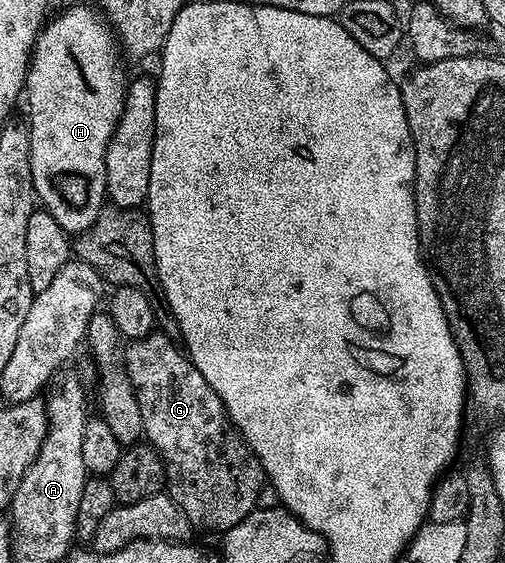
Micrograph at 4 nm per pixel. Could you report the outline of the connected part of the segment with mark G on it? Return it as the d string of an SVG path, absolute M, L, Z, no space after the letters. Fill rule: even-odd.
M153 332L144 338L129 341L124 348L124 370L130 376L130 384L142 408L147 445L152 446L165 461L168 497L174 500L174 504L178 504L178 508L182 508L182 512L186 512L197 531L227 532L234 528L234 524L257 509L259 502L256 501L260 498L260 489L266 486L266 479L264 469L260 467L260 459L228 419L222 400L218 400L218 392L206 384L206 376L194 368L187 353L163 332Z

